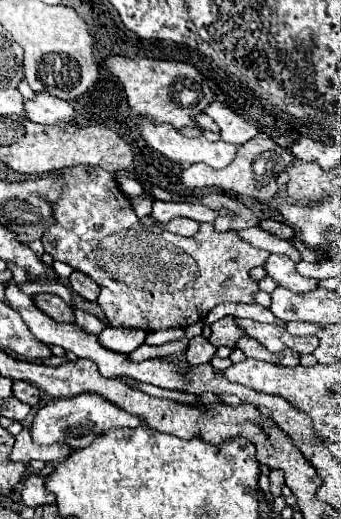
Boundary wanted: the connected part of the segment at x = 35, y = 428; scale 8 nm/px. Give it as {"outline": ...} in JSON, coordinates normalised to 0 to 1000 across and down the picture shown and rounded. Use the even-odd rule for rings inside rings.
{"outline":[[[243,757],[220,765],[185,765],[185,769],[150,769],[126,788],[109,792],[97,803],[85,830],[91,846],[109,857],[150,857],[150,854],[191,854],[208,857],[208,865],[255,861],[290,834],[326,827],[326,823],[408,823],[413,811],[396,800],[361,796],[343,780],[326,780],[314,769],[279,761],[279,757]]]}

